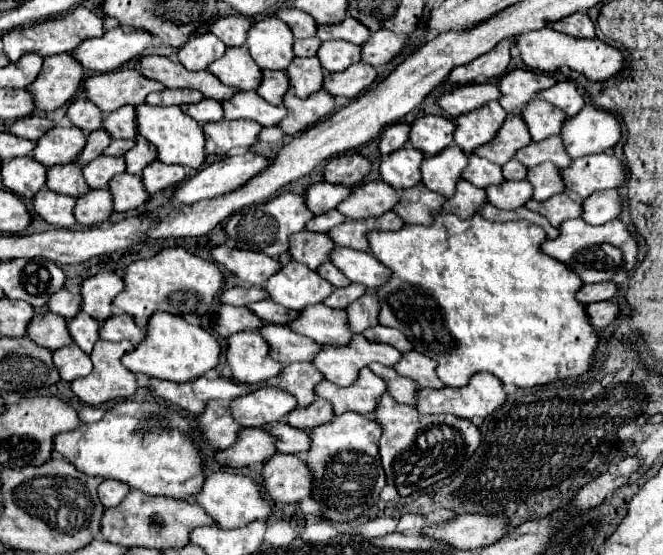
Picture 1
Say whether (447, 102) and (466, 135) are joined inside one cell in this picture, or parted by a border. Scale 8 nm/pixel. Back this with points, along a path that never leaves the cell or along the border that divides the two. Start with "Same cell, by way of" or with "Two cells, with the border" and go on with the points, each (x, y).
Two cells, with the border (455, 119), (457, 117), (460, 117), (461, 115), (472, 113), (474, 110), (480, 109), (483, 105), (488, 105), (491, 101), (498, 101)

